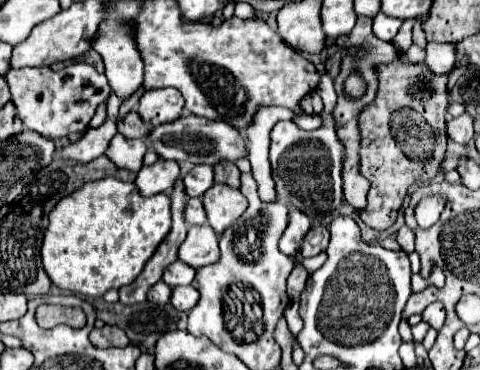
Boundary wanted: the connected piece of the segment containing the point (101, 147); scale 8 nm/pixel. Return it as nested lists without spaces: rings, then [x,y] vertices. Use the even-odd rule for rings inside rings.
[[[112,94],[106,104],[104,124],[98,128],[88,128],[80,140],[76,140],[72,146],[66,146],[62,150],[62,156],[80,160],[80,162],[90,162],[90,160],[102,156],[108,148],[108,142],[116,134],[116,116],[118,116],[120,106],[122,106],[122,100],[116,94]]]

